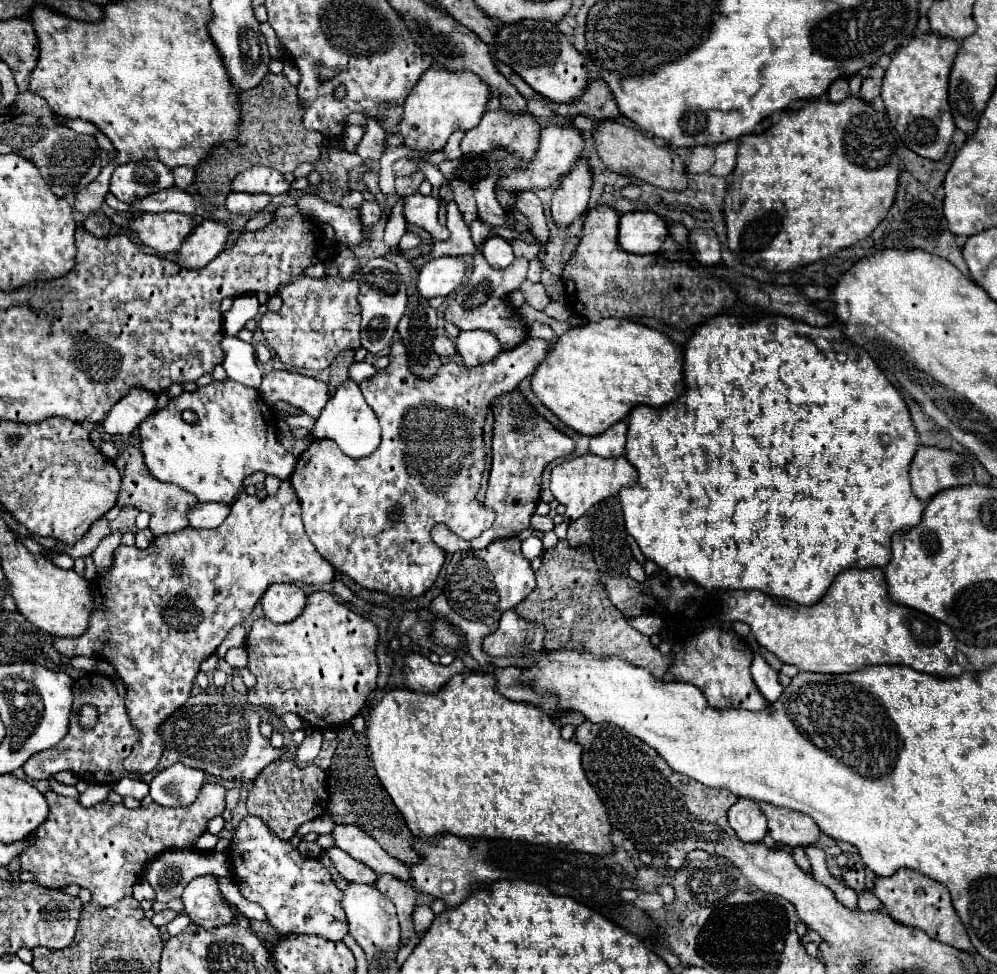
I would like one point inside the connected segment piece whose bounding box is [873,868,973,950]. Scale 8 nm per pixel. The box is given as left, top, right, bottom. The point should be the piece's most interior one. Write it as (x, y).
(913, 899)

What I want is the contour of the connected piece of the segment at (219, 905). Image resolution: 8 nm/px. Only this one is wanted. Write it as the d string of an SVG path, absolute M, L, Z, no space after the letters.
M215 876L193 878L183 890L181 900L185 906L183 912L191 918L191 922L207 930L235 922L235 914L241 914L235 904L223 900Z

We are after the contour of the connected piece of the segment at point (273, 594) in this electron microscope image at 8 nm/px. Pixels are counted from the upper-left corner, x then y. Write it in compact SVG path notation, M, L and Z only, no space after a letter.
M275 584L261 598L265 618L275 624L293 622L303 612L305 604L307 594L299 584Z

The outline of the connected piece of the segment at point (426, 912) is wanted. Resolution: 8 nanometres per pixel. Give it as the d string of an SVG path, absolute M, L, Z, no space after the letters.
M417 906L417 908L415 908L415 914L413 914L415 932L423 934L423 932L425 932L425 930L431 926L433 918L435 918L435 914L433 914L433 910L431 910L429 906Z

